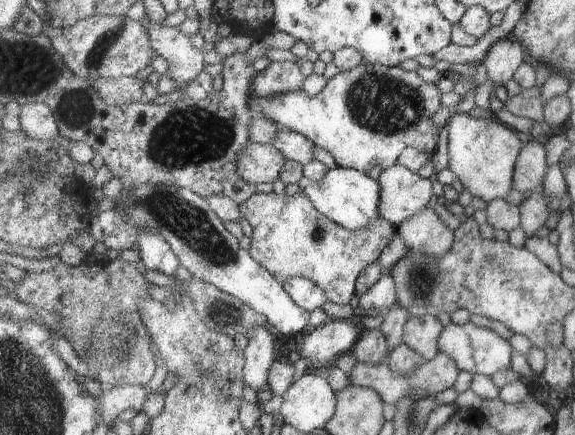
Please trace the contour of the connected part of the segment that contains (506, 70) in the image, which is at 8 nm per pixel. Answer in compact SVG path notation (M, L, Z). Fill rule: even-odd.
M506 37L490 47L482 63L488 71L489 80L505 87L513 79L518 67L529 60L527 50L520 43Z

